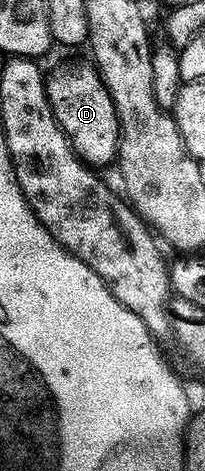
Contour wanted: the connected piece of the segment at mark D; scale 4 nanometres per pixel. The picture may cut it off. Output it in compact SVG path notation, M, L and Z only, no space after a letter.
M91 63L64 64L47 73L44 90L52 117L68 135L76 155L89 166L108 164L117 159L120 150L118 114L99 72Z

